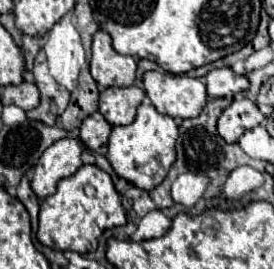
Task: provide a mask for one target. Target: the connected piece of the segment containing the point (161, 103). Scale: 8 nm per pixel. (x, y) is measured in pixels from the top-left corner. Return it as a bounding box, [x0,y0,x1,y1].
[143,71,209,119]

